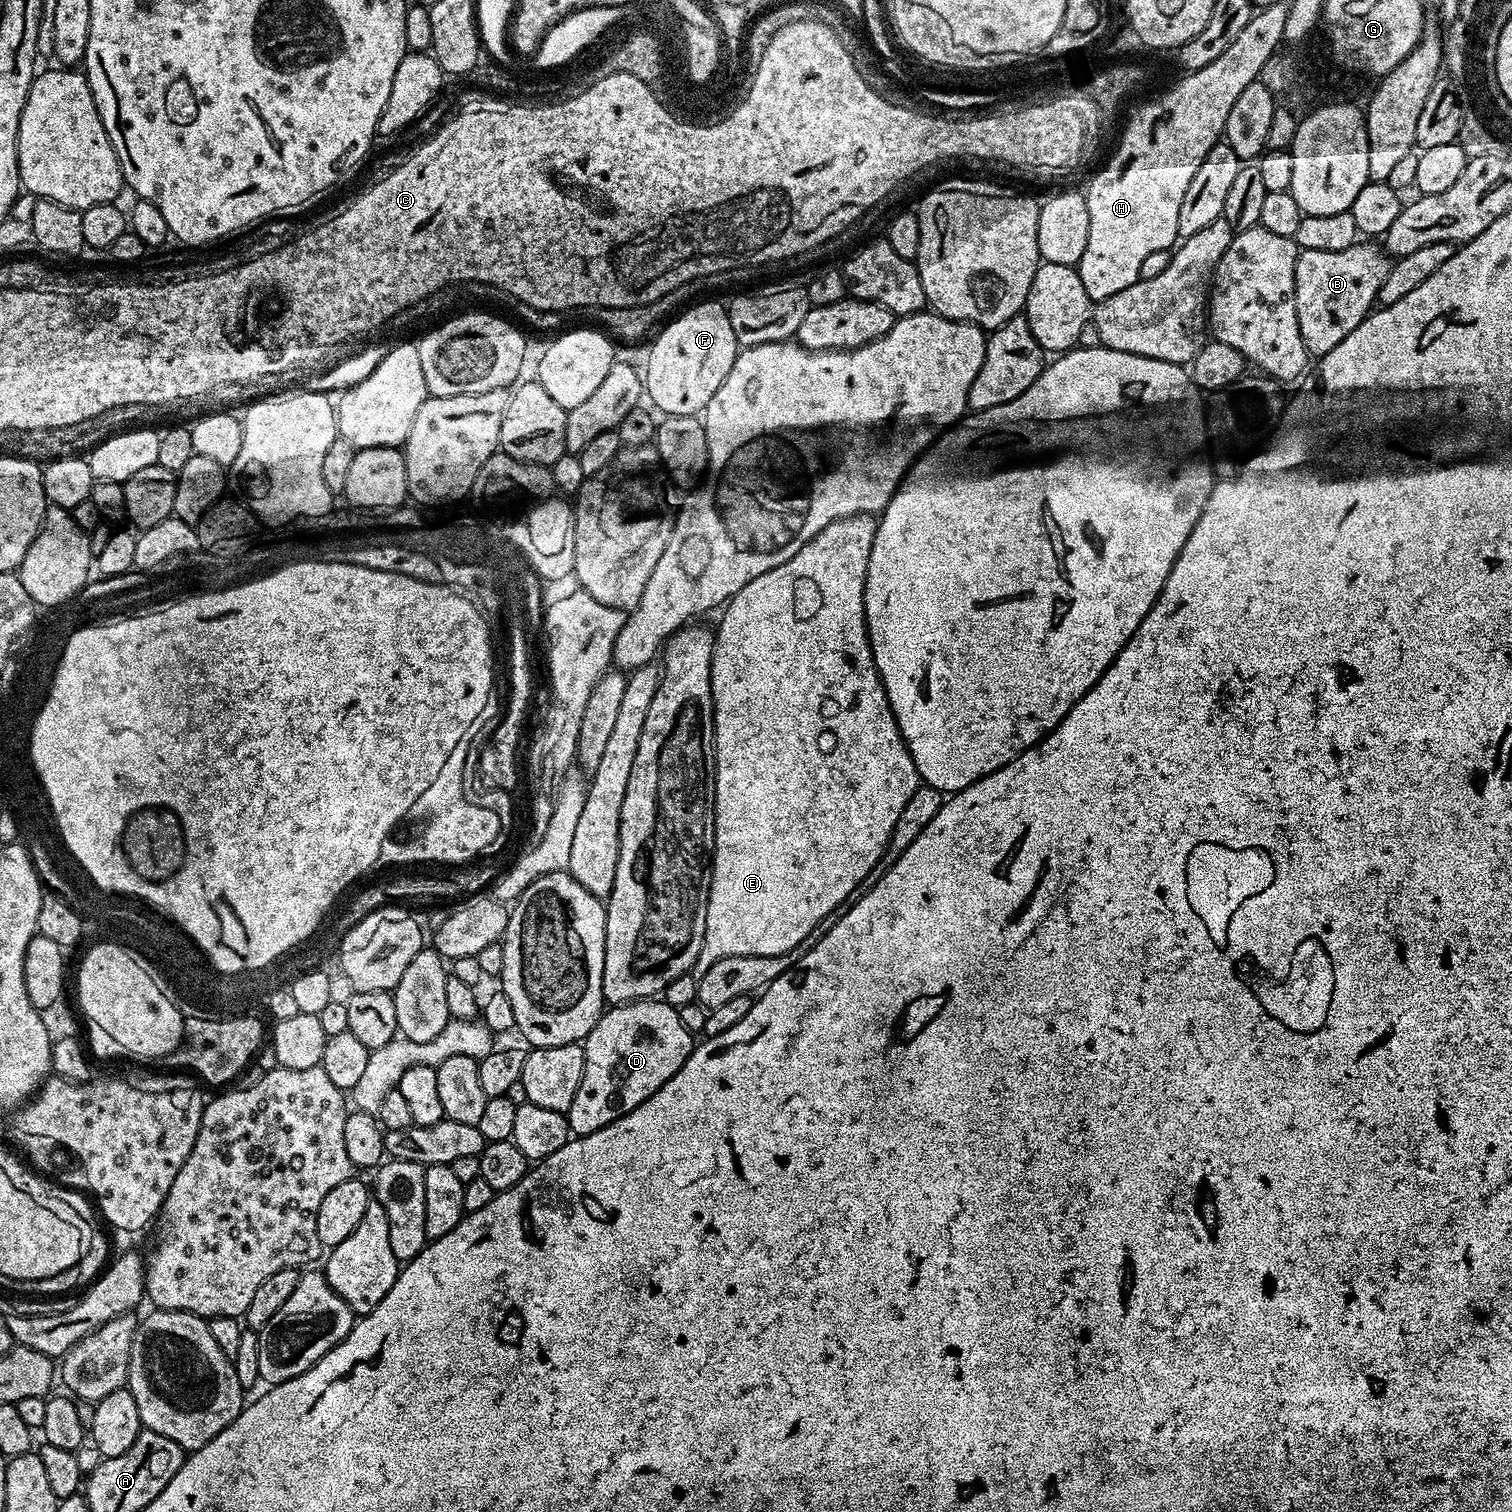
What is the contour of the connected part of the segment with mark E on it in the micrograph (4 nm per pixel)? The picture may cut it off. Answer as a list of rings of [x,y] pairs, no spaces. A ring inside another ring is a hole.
[[[854,514],[850,518],[830,522],[830,526],[826,526],[826,530],[814,534],[814,538],[810,538],[810,542],[806,542],[806,546],[802,546],[802,550],[798,550],[798,554],[794,554],[794,558],[782,562],[782,566],[774,566],[774,570],[766,570],[766,574],[758,574],[758,578],[754,578],[754,582],[746,582],[746,586],[742,586],[742,590],[738,590],[738,594],[734,594],[732,599],[727,601],[726,607],[723,609],[723,612],[725,611],[724,617],[721,618],[720,625],[715,625],[714,654],[710,666],[710,686],[712,687],[712,713],[714,714],[714,726],[716,727],[716,825],[714,826],[716,848],[712,851],[712,881],[708,891],[706,934],[702,942],[702,950],[698,954],[696,964],[692,967],[690,973],[696,980],[700,980],[702,974],[706,974],[706,970],[710,970],[710,966],[714,966],[714,962],[722,962],[722,958],[769,956],[770,954],[782,954],[794,950],[794,946],[798,946],[802,942],[802,938],[806,938],[806,934],[810,934],[810,930],[814,930],[814,926],[818,926],[818,922],[822,922],[822,918],[826,918],[826,914],[830,914],[842,901],[849,899],[853,895],[851,892],[856,887],[859,889],[863,885],[866,874],[870,874],[870,870],[874,870],[874,866],[882,858],[882,854],[890,842],[894,822],[898,822],[906,802],[910,802],[910,798],[914,798],[914,790],[922,787],[920,775],[914,766],[914,758],[898,730],[898,722],[894,718],[892,707],[886,698],[886,690],[882,686],[880,675],[876,672],[874,654],[870,650],[870,642],[868,641],[868,627],[864,617],[864,587],[866,586],[866,570],[870,566],[870,550],[874,546],[877,523],[877,517],[873,514]]]

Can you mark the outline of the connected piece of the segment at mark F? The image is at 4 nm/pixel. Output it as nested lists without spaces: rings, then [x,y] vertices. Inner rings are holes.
[[[704,302],[693,303],[655,333],[648,365],[642,368],[647,399],[652,399],[651,407],[661,408],[664,416],[695,417],[703,413],[710,398],[718,394],[718,386],[726,382],[726,374],[730,374],[730,366],[736,361],[738,345],[727,307],[723,303],[700,303]]]

